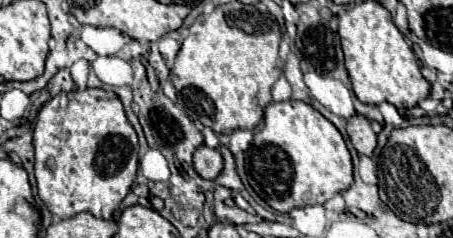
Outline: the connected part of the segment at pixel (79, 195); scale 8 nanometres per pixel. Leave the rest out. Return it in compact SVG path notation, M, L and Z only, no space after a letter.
M86 88L74 92L58 92L40 110L34 126L34 174L38 182L38 194L46 208L60 220L76 216L80 212L92 212L98 218L110 220L120 202L128 194L138 168L138 138L124 114L124 106L118 94L102 88Z

